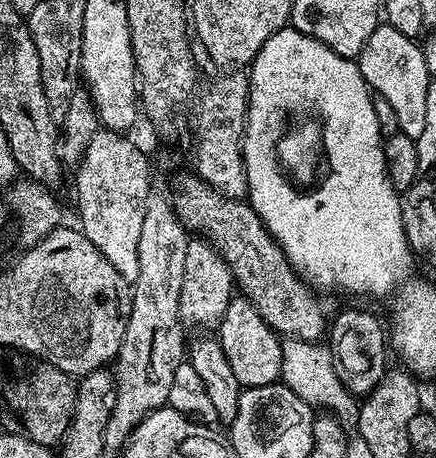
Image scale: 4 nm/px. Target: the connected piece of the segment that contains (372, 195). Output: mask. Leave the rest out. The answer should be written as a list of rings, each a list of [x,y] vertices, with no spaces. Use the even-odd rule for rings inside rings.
[[[286,25],[281,31],[267,37],[263,49],[259,49],[259,53],[253,58],[248,71],[249,111],[245,114],[245,134],[241,136],[241,156],[245,159],[245,180],[249,186],[247,192],[249,206],[253,207],[257,216],[265,222],[266,229],[273,234],[277,244],[288,257],[290,265],[310,287],[314,289],[322,287],[325,291],[338,287],[341,291],[354,291],[357,295],[391,294],[404,281],[414,256],[411,254],[411,248],[405,236],[405,226],[401,216],[402,196],[395,189],[395,185],[387,173],[385,145],[379,129],[379,120],[375,117],[371,88],[361,78],[361,70],[357,67],[356,62],[327,49],[327,45],[323,45],[318,39],[299,33],[291,25]]]

